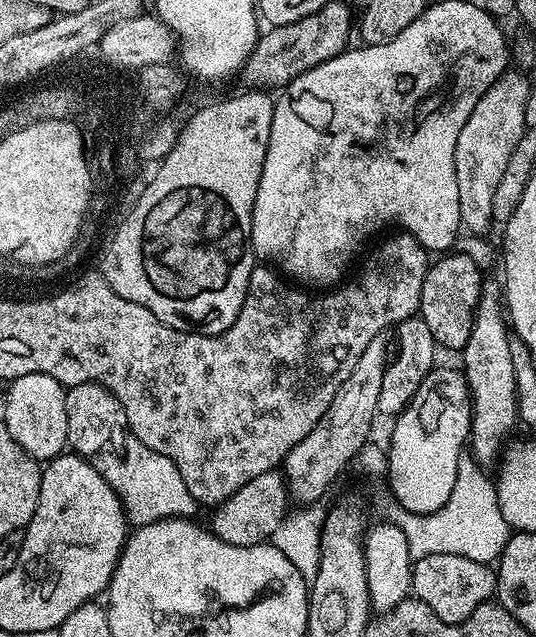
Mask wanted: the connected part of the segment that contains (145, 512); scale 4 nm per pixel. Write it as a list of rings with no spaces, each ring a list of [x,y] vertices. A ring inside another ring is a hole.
[[[132,439],[132,447],[124,447],[128,450],[126,461],[122,463],[126,467],[108,467],[104,471],[104,459],[106,461],[119,461],[116,459],[116,451],[106,451],[97,458],[96,464],[108,487],[116,493],[120,503],[126,509],[126,520],[131,526],[137,527],[163,521],[169,517],[193,518],[196,502],[194,496],[184,487],[184,479],[180,479],[180,471],[176,471],[176,463],[148,447],[144,443]],[[112,471],[122,471],[122,473],[112,473]]]

